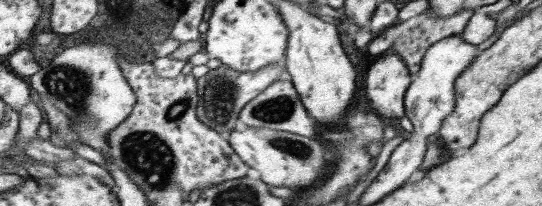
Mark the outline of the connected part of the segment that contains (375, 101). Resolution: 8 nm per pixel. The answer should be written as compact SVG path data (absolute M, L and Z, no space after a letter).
M396 53L378 57L366 74L366 95L372 109L398 130L399 120L406 116L406 94L412 80L407 62Z

